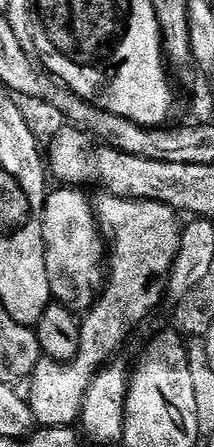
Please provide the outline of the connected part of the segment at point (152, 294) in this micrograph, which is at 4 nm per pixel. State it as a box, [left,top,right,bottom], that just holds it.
[93,192,185,350]

